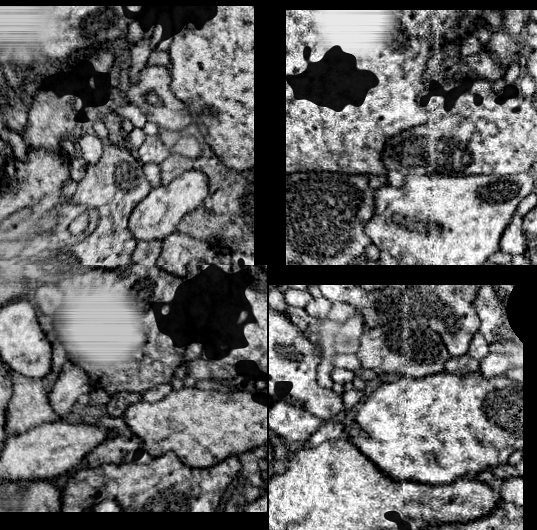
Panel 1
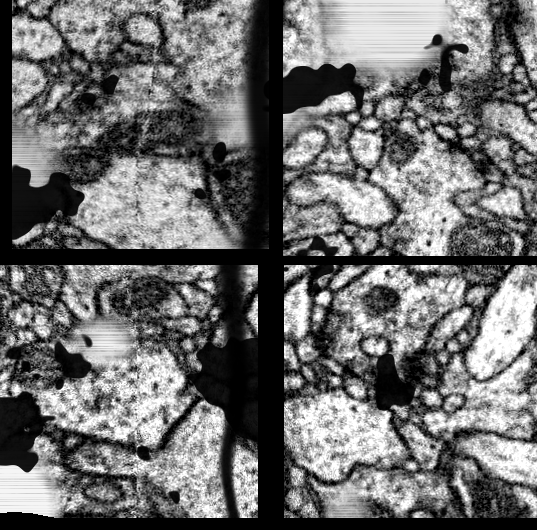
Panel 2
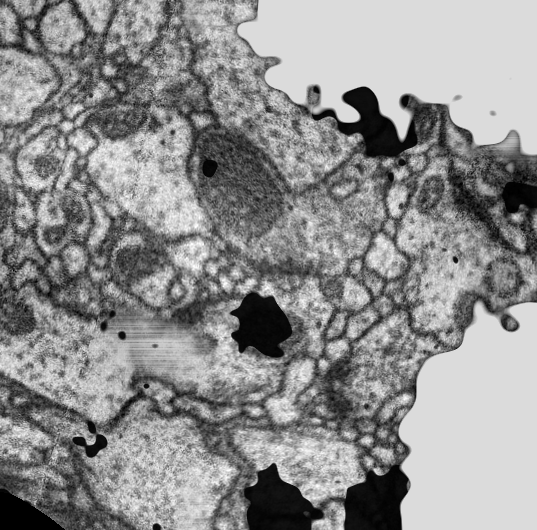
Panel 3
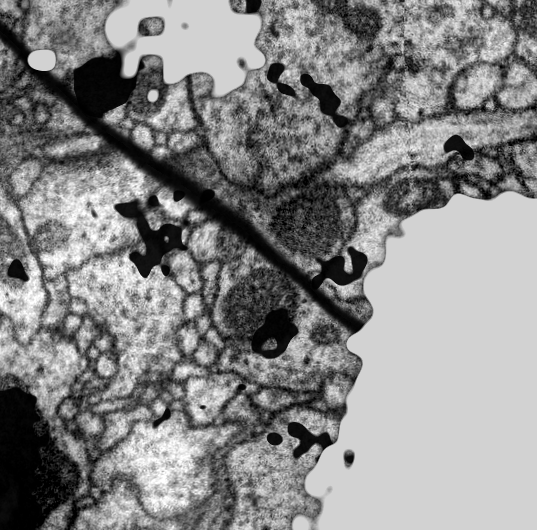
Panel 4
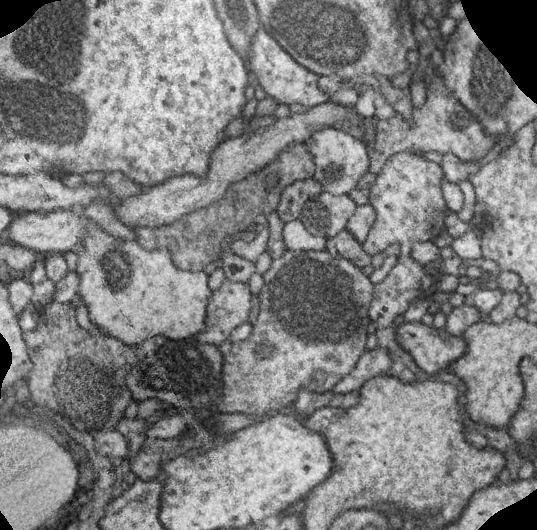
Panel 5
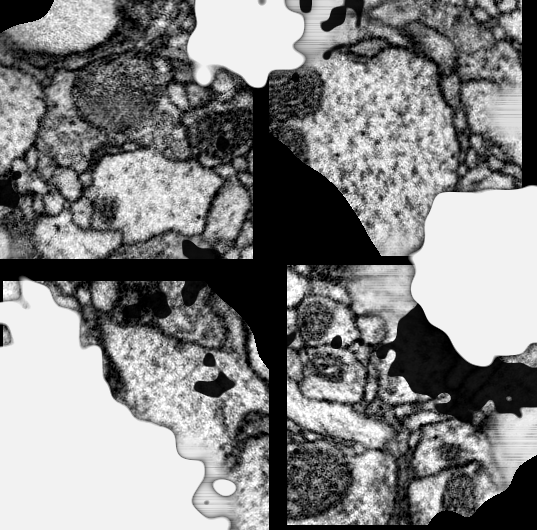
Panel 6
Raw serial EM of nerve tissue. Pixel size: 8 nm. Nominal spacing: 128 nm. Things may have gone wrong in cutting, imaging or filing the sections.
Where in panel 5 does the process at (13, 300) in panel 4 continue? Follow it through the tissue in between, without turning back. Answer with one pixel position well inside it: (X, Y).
(490, 65)

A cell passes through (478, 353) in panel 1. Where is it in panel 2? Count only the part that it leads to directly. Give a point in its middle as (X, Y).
(62, 317)

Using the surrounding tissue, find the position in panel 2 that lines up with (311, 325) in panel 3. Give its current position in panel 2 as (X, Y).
(294, 284)

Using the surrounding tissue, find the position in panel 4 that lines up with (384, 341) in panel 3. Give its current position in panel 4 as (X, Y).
(156, 288)

